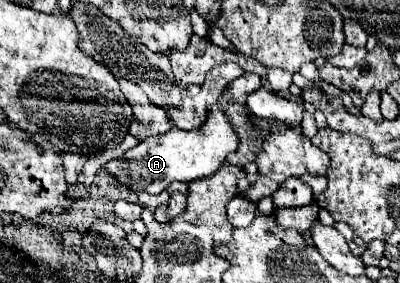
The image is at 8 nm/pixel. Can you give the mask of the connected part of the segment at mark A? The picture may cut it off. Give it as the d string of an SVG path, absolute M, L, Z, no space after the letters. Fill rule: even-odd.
M244 72L240 78L236 78L230 84L230 90L226 90L224 100L214 104L210 108L210 114L206 118L206 124L200 130L170 130L162 136L152 136L142 140L138 146L130 148L128 152L124 152L120 158L110 160L106 164L106 170L110 176L116 178L118 184L130 188L132 192L148 192L148 194L160 194L170 182L178 180L178 182L190 182L196 178L204 178L208 174L214 174L222 164L224 158L234 152L238 148L238 136L232 130L224 110L226 110L226 102L230 98L234 98L240 104L246 104L246 96L252 94L254 90L258 90L262 86L262 78L252 74L252 72Z

